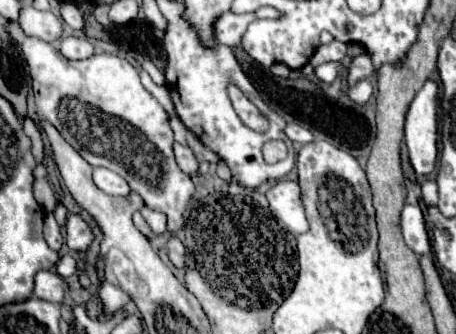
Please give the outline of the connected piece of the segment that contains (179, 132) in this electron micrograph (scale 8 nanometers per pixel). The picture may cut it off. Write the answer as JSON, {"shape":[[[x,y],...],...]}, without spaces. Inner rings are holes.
{"shape":[[[174,116],[170,117],[169,123],[173,130],[175,141],[182,143],[182,145],[188,145],[186,143],[186,127],[182,125],[182,121],[177,116]]]}

